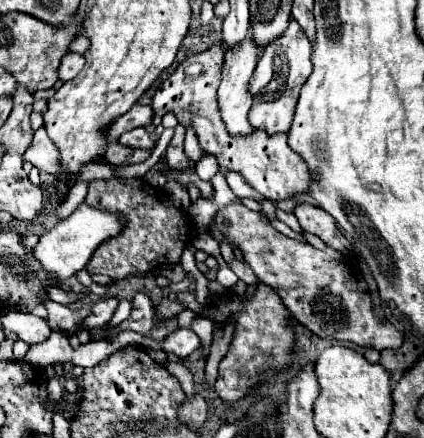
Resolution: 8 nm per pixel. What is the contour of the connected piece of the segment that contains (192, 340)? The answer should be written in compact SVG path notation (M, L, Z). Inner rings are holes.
M179 328L175 332L171 332L161 344L159 344L161 350L165 352L171 352L179 358L187 358L189 354L193 354L195 350L201 348L201 340L199 336L195 336L193 330L189 328Z

